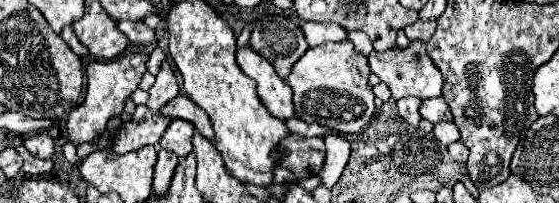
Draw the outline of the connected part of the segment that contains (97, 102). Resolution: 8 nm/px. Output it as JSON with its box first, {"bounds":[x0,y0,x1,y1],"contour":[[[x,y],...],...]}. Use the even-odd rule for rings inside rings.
{"bounds":[67,53,145,143],"contour":[[[145,53],[121,55],[113,61],[91,61],[87,65],[87,95],[85,101],[69,113],[67,119],[67,137],[71,143],[87,143],[93,141],[107,125],[109,117],[119,115],[123,111],[125,99],[137,89],[141,75],[145,73]]]}

